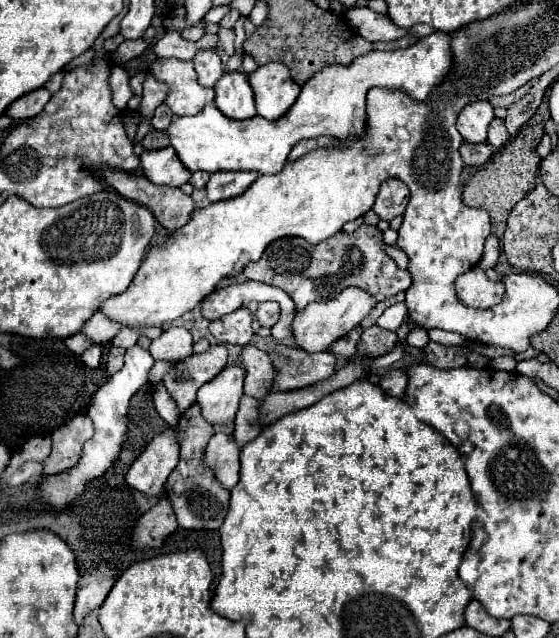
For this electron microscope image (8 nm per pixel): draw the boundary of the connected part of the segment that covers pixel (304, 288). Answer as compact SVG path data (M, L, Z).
M361 225L351 235L339 231L317 245L311 245L301 237L275 239L265 249L265 255L257 263L249 263L243 273L247 279L275 285L289 293L297 309L305 309L311 301L333 299L339 291L351 285L373 293L377 301L385 301L399 291L407 291L411 285L411 273L399 269L383 251L383 233L371 225Z

